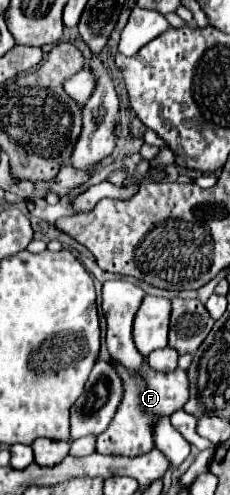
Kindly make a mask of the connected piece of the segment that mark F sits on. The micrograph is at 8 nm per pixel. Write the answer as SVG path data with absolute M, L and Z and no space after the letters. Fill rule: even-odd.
M110 361L112 367L118 371L122 385L124 385L124 397L118 405L118 411L110 423L110 427L96 437L96 451L102 455L122 455L122 457L138 457L148 453L154 447L154 423L162 417L170 417L174 411L182 409L186 405L186 399L190 397L186 371L180 367L170 373L158 373L148 367L148 363L142 365L138 373L128 373L120 363Z

